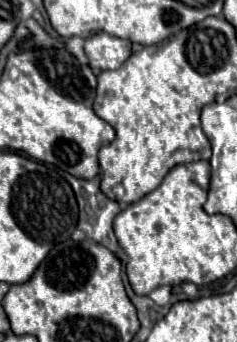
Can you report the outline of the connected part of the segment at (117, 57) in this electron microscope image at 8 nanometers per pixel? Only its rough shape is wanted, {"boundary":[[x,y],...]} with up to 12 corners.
{"boundary":[[101,31],[85,39],[89,63],[117,69],[131,41]]}

